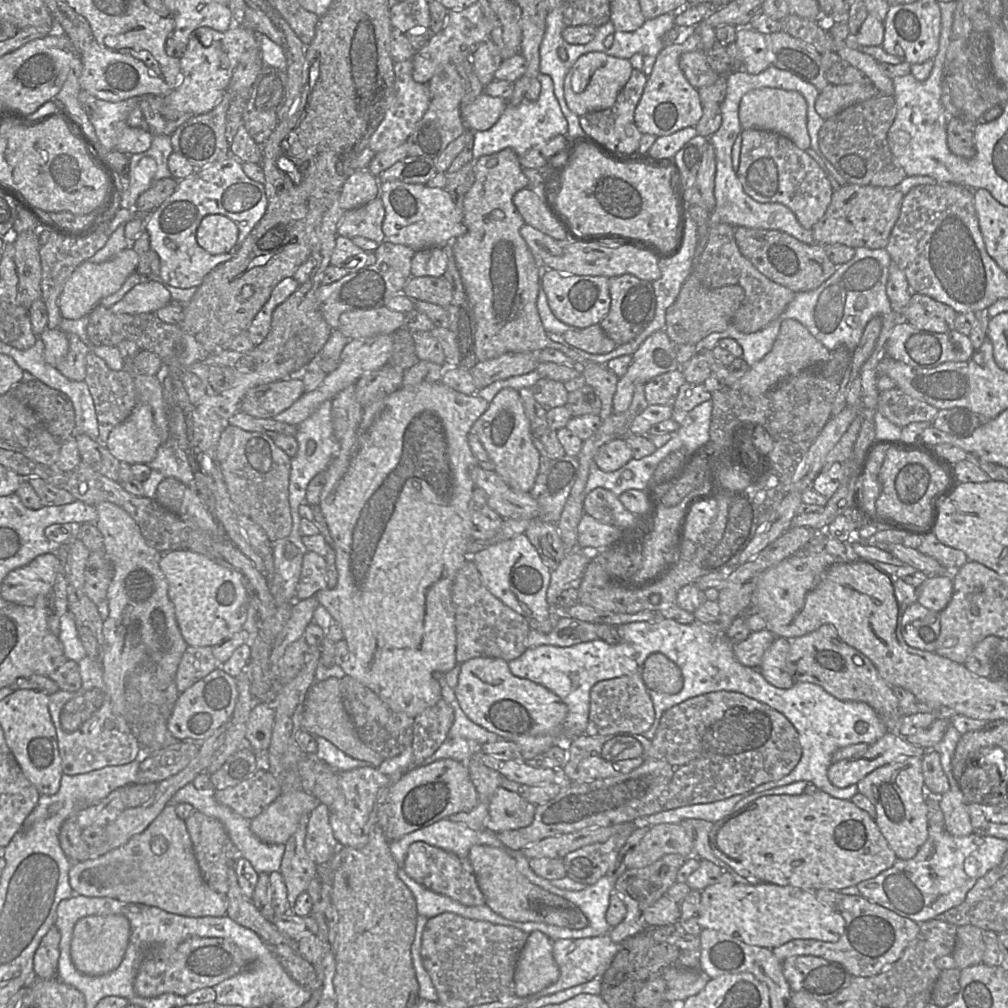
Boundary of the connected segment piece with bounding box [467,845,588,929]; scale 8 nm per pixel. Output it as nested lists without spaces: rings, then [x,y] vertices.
[[[475,845],[467,858],[485,897],[485,905],[500,916],[516,922],[538,922],[569,929],[588,926],[588,920],[579,907],[531,883],[518,871],[516,861],[501,849]]]

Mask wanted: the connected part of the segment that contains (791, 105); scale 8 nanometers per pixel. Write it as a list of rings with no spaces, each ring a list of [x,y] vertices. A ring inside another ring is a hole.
[[[764,87],[747,92],[739,106],[739,120],[744,129],[776,132],[789,138],[801,150],[811,147],[807,130],[807,102],[804,96],[793,90]]]

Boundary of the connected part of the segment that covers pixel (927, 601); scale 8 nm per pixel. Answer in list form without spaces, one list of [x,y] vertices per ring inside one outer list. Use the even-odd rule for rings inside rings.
[[[951,574],[928,576],[915,588],[917,601],[923,607],[935,612],[942,611],[950,602],[953,594]]]

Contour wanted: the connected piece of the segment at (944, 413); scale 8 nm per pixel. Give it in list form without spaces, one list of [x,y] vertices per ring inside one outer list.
[[[961,407],[939,410],[930,426],[958,438],[971,435],[983,419],[976,413]]]

